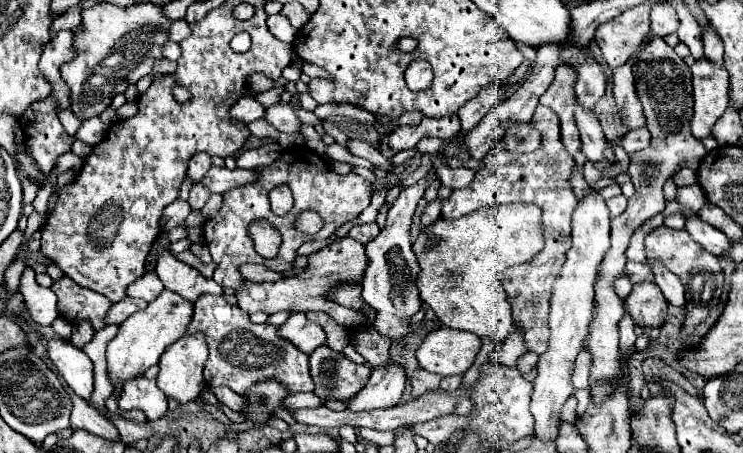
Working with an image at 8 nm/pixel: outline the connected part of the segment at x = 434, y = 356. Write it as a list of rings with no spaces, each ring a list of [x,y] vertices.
[[[439,327],[429,331],[417,347],[417,361],[425,371],[441,377],[463,375],[475,363],[479,349],[481,339],[473,333]]]

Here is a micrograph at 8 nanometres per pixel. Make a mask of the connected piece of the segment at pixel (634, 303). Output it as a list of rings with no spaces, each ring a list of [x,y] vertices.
[[[637,283],[627,295],[623,307],[633,317],[635,327],[661,327],[669,303],[655,283]]]

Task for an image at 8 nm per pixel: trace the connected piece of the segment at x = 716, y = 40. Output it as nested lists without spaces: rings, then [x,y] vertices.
[[[705,25],[701,27],[701,39],[703,39],[705,57],[711,59],[715,65],[723,67],[723,43],[721,43],[719,33],[711,25]]]

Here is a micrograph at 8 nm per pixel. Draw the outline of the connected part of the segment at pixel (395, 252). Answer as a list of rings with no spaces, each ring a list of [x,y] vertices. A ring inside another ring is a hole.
[[[431,167],[429,173],[423,179],[419,179],[417,183],[405,187],[401,191],[401,195],[397,197],[397,201],[389,207],[385,229],[381,229],[381,233],[371,243],[365,245],[369,265],[363,275],[363,299],[377,313],[373,327],[383,337],[389,337],[391,343],[407,343],[407,339],[413,331],[411,329],[413,325],[409,319],[421,309],[421,297],[419,297],[419,289],[417,289],[417,279],[419,279],[421,269],[419,269],[417,257],[409,243],[409,225],[411,225],[411,217],[417,207],[417,201],[425,195],[425,189],[429,187],[429,179],[433,179],[433,177],[439,179],[435,167]]]

